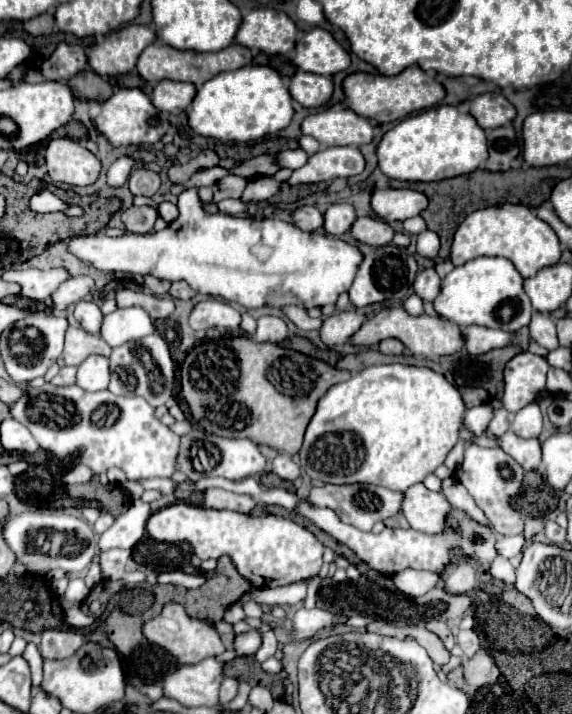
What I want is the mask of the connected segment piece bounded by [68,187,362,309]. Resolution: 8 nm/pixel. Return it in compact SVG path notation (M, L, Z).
M188 187L178 195L178 209L178 219L158 233L72 237L68 239L70 253L108 273L128 271L166 281L182 279L202 295L234 301L248 309L262 305L276 309L298 305L310 309L336 303L338 295L350 289L362 261L358 247L326 235L300 231L280 219L264 217L256 221L224 213L208 215L200 205L196 187Z

